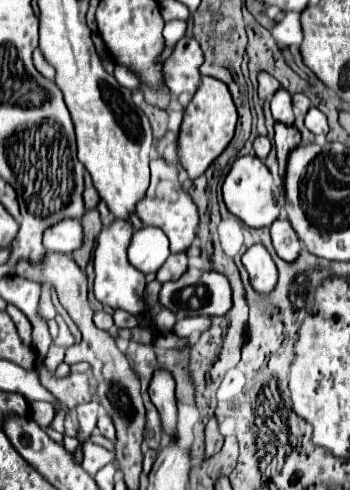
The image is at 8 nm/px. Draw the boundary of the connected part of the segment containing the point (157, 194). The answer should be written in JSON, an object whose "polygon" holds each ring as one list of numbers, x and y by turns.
{"polygon":[[163,157,151,161,151,185,143,201,137,203,137,215,145,225,155,225,163,229,163,233,171,241,171,253,187,251,195,239,195,229,199,225,199,211,195,201,187,191,183,191,179,183,179,171,175,165,167,163]]}

